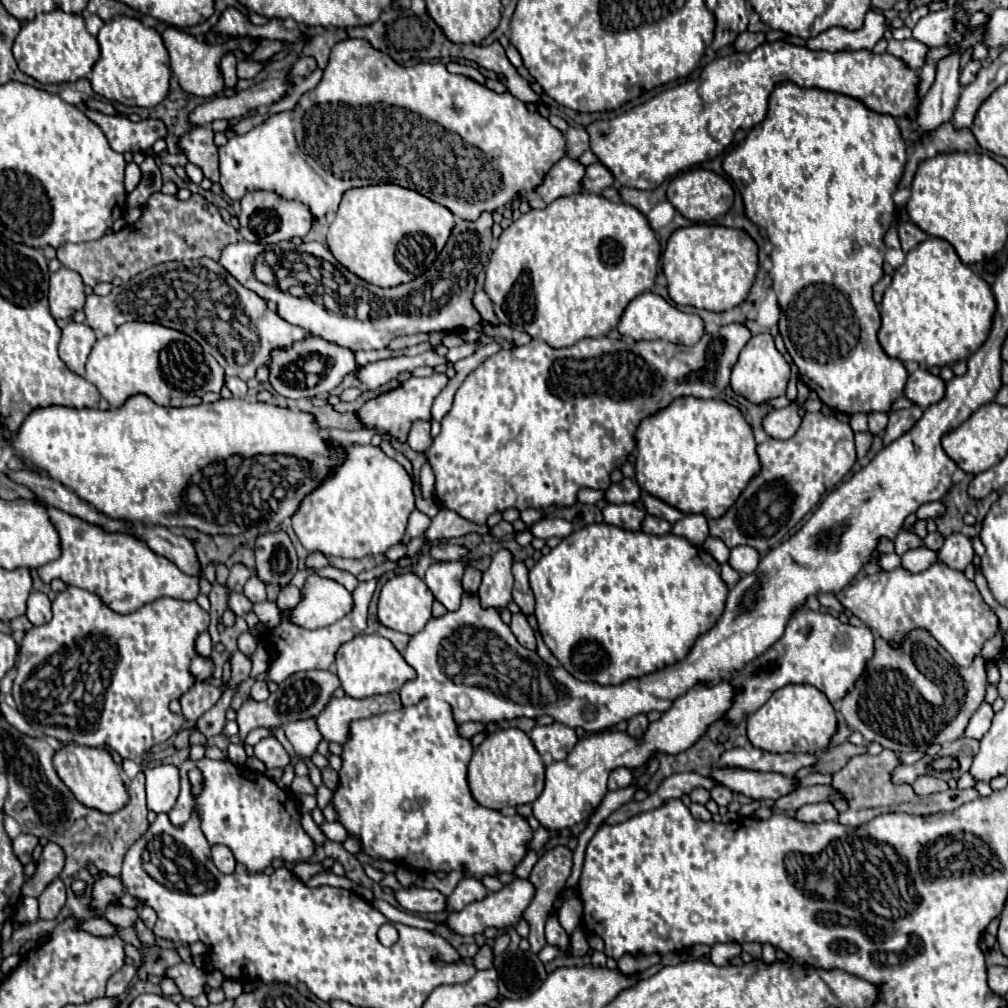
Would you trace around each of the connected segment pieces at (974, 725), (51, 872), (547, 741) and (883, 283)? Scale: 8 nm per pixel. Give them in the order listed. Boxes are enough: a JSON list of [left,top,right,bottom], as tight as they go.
[[965,702,993,740],[21,842,65,898],[529,722,577,760],[873,276,891,306]]

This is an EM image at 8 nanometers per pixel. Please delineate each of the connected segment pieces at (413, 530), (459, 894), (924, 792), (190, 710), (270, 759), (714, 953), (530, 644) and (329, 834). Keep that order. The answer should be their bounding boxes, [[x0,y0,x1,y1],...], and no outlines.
[[401,510,431,544],[447,876,487,910],[913,776,947,796],[179,682,225,720],[255,736,291,768],[711,942,741,966],[511,612,535,650],[320,821,348,842]]

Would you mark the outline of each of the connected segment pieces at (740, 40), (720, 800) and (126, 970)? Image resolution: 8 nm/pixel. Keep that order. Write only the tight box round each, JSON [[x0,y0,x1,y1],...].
[[735,32,765,52],[711,786,733,806],[105,965,139,998]]

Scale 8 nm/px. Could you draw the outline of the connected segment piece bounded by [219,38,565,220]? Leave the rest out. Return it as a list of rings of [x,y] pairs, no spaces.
[[[341,40],[331,48],[329,54],[329,64],[323,70],[323,78],[321,82],[305,92],[297,106],[289,112],[279,112],[269,116],[263,124],[251,128],[247,134],[243,136],[233,136],[227,140],[225,146],[219,146],[219,172],[221,172],[221,188],[225,190],[225,194],[231,200],[241,200],[247,192],[257,192],[257,190],[269,190],[275,192],[277,196],[281,196],[283,200],[297,200],[303,202],[313,220],[329,214],[329,212],[337,212],[337,206],[341,202],[341,196],[345,190],[355,188],[355,186],[371,186],[371,184],[397,184],[403,188],[413,188],[431,198],[433,202],[439,202],[441,206],[449,208],[455,216],[463,218],[463,220],[477,220],[481,212],[493,212],[499,206],[511,202],[515,196],[519,196],[521,190],[535,190],[541,180],[545,178],[545,172],[549,172],[549,168],[565,156],[565,138],[563,134],[549,124],[547,118],[543,118],[541,114],[533,114],[525,108],[525,104],[521,100],[517,100],[515,96],[511,96],[509,92],[505,94],[497,94],[489,88],[485,88],[483,84],[461,76],[461,74],[449,74],[447,68],[441,62],[419,62],[411,65],[403,65],[393,62],[387,54],[375,50],[367,40]]]

